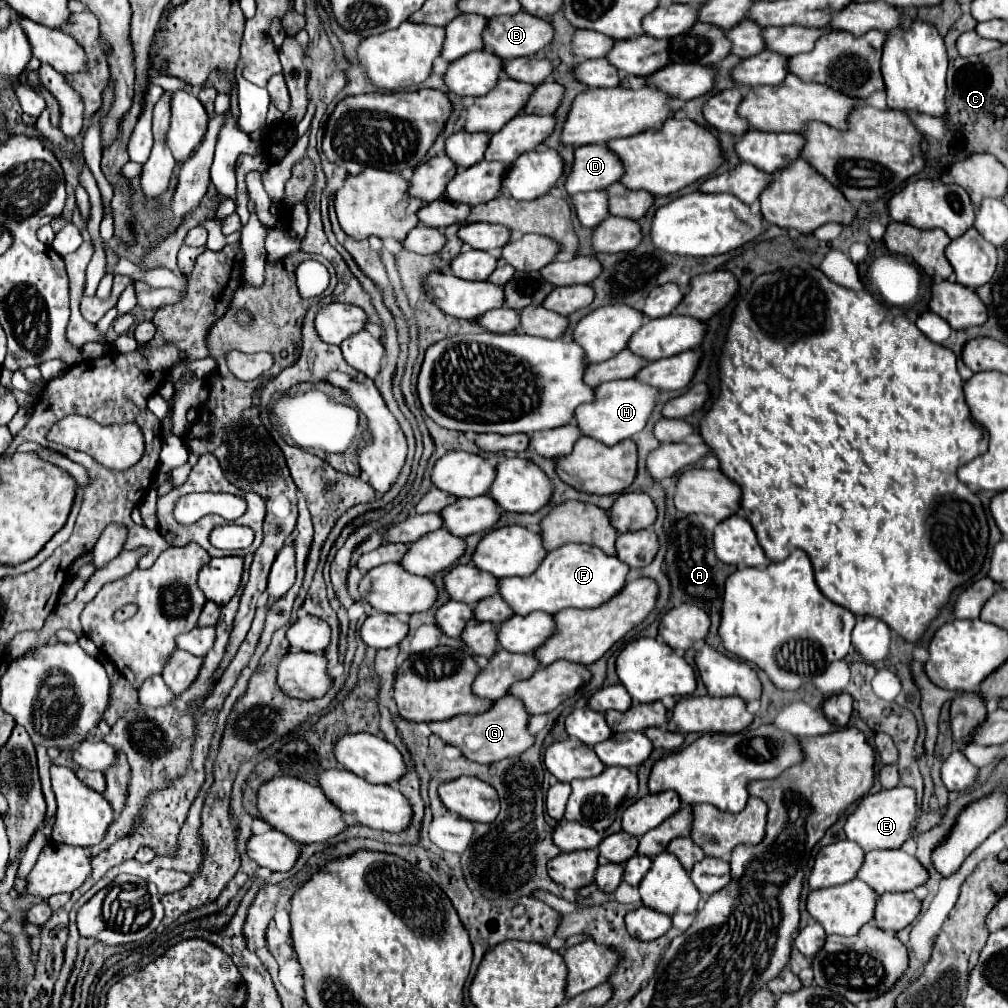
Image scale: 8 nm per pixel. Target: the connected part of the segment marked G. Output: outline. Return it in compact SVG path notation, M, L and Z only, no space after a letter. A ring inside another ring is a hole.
M505 695L503 699L495 701L495 705L487 713L457 715L447 721L429 723L429 727L443 741L459 747L467 759L489 765L489 763L497 763L507 757L521 755L525 749L529 749L535 743L535 737L527 729L527 721L529 721L529 713L525 711L523 701L513 695Z

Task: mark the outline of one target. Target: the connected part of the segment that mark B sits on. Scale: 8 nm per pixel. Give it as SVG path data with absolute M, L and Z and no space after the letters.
M519 11L517 15L489 19L487 29L483 31L483 41L485 49L503 61L511 61L535 55L553 41L553 33L555 29L549 21L533 17L527 11Z

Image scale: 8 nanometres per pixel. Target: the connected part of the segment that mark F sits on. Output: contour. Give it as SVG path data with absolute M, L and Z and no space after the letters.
M571 543L571 545L563 545L563 549L555 549L555 551L547 553L547 557L543 559L543 563L539 565L539 569L533 575L501 579L499 581L499 595L511 605L511 609L517 615L529 615L533 611L545 611L545 613L555 615L555 613L569 609L569 607L595 609L595 607L601 607L603 603L607 603L609 599L613 599L625 587L627 573L629 573L629 567L623 565L623 561L619 561L617 557L605 555L599 547Z

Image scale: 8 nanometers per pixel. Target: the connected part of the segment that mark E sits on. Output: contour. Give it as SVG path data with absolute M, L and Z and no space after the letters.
M895 787L895 789L883 789L877 795L869 795L861 801L857 811L849 815L845 823L847 839L861 845L863 851L873 849L899 849L907 839L913 837L913 823L917 819L917 797L913 787Z

